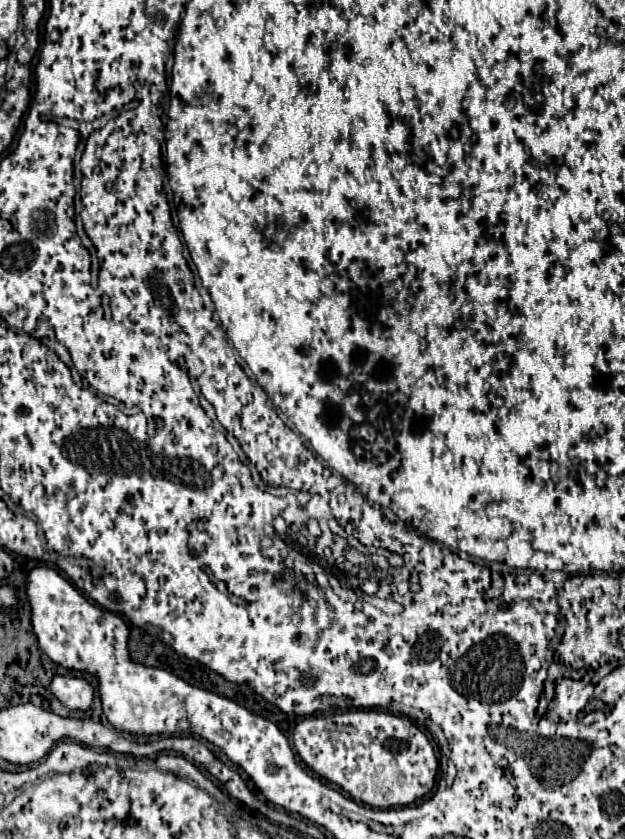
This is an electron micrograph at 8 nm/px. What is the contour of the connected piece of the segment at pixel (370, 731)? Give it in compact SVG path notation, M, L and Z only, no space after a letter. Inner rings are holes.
M346 711L346 713L332 713L332 715L310 715L304 717L292 735L294 747L300 759L318 775L328 779L330 783L344 789L354 801L366 803L378 809L390 807L404 807L412 805L416 799L426 797L438 773L438 761L428 737L408 719L398 717L386 711Z

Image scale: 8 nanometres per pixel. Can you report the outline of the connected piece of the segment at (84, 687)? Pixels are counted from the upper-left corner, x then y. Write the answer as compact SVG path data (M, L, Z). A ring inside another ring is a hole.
M54 675L50 691L70 711L88 711L94 701L92 683L78 675Z

